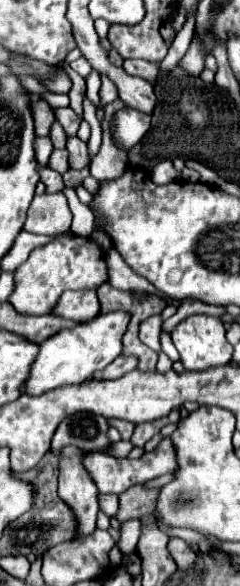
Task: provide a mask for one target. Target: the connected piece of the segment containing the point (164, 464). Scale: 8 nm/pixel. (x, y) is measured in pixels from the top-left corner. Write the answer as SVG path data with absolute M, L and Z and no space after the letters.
M164 438L152 452L144 452L142 458L112 458L112 456L106 456L106 454L88 454L84 458L84 466L86 466L86 472L90 474L90 478L94 480L94 484L98 486L98 492L102 494L122 494L126 492L130 486L134 484L144 484L152 478L158 478L162 474L172 474L174 468L176 468L176 460L174 460L174 450L168 450L168 448L174 448L170 444L170 438Z

